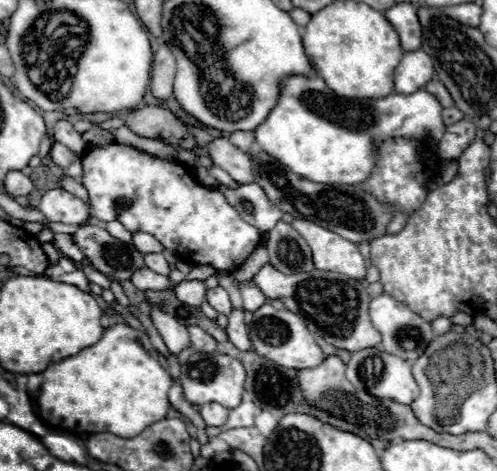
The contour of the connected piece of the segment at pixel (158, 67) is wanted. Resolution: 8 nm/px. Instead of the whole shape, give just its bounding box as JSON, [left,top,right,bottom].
[150,43,176,99]

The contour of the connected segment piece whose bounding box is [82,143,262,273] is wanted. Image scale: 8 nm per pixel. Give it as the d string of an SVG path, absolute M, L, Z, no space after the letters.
M108 143L86 151L82 155L82 169L82 185L88 189L92 211L100 221L120 221L132 233L146 231L188 263L206 263L216 271L232 273L262 241L262 233L248 225L218 189L200 185L194 173L178 161L160 159L130 145Z

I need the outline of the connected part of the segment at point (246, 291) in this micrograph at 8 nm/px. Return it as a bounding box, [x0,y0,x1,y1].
[240,281,266,311]

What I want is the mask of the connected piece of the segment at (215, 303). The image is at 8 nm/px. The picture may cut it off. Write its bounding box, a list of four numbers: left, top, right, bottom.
[206,287,232,315]

